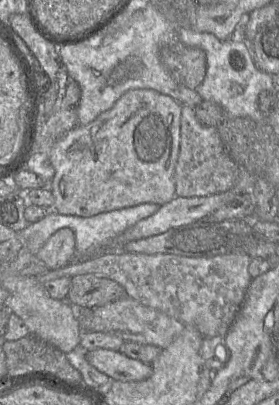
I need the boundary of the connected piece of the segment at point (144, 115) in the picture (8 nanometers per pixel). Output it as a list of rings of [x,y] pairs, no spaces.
[[[134,89],[125,92],[115,104],[107,111],[98,115],[93,121],[85,125],[77,125],[67,132],[50,148],[48,157],[54,168],[54,176],[51,181],[51,192],[54,196],[52,208],[44,208],[47,211],[55,211],[63,215],[75,215],[90,217],[99,213],[136,206],[144,203],[163,205],[176,197],[174,172],[180,150],[180,125],[182,104],[168,95],[152,89]]]

